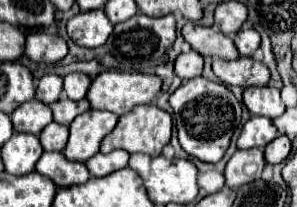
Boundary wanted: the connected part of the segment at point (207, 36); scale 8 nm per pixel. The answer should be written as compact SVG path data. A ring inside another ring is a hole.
M186 22L182 28L182 36L202 56L222 58L222 60L236 60L240 56L234 42L226 34L220 34L220 30L216 28L206 28L194 22Z

